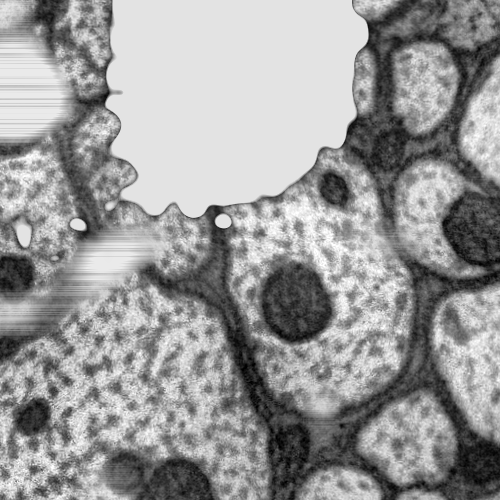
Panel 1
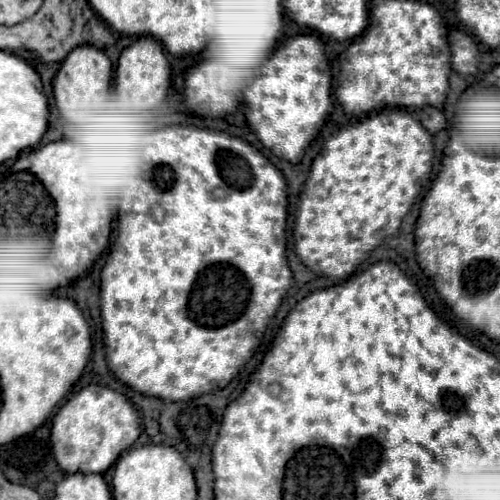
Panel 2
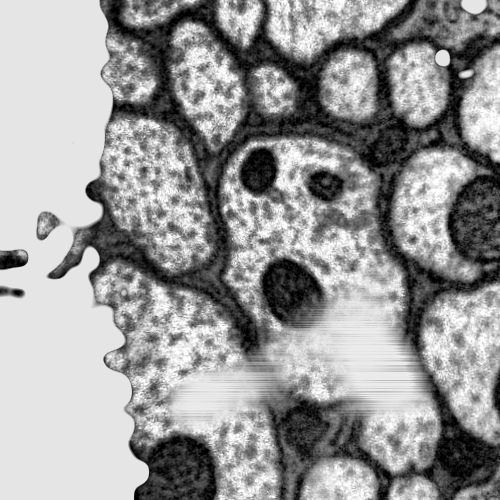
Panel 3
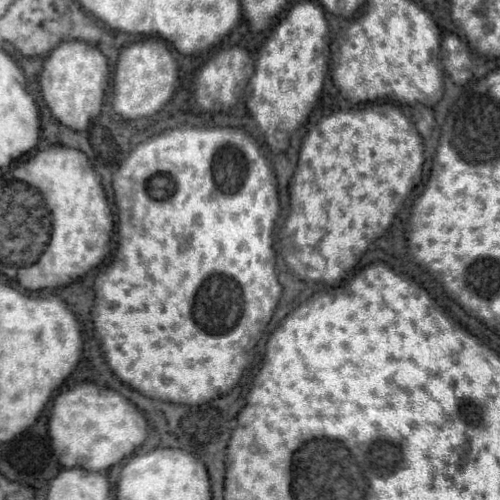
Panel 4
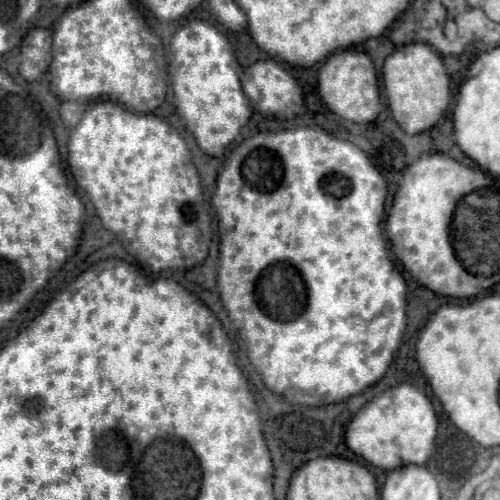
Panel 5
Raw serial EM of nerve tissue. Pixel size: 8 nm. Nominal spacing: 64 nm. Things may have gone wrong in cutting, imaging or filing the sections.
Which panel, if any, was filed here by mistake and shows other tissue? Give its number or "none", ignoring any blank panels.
none

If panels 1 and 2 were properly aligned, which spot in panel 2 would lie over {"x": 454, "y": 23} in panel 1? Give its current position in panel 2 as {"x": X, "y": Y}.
{"x": 63, "y": 32}

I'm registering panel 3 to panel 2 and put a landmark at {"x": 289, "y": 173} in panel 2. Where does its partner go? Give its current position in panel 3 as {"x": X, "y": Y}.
{"x": 214, "y": 165}

